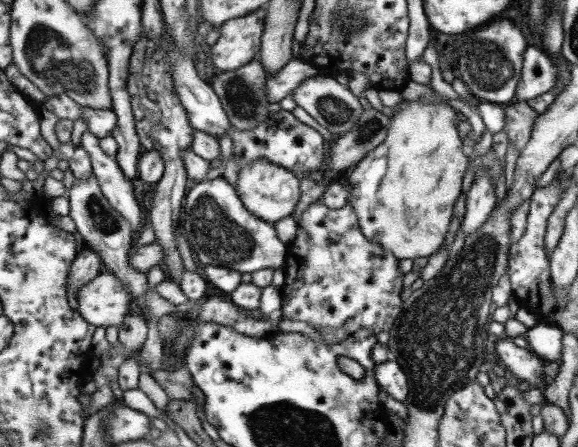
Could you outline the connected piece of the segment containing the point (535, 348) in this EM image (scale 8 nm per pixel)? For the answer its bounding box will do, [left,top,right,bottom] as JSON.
[523,323,562,363]

